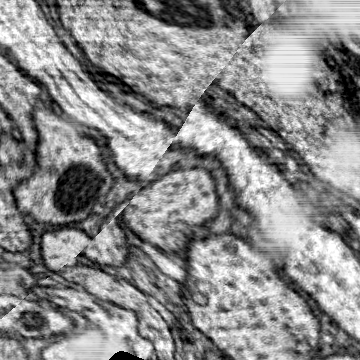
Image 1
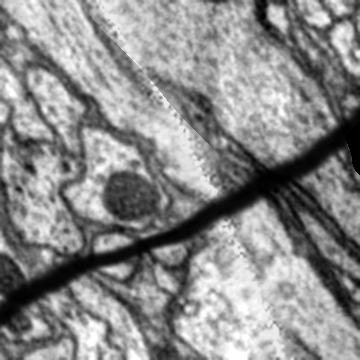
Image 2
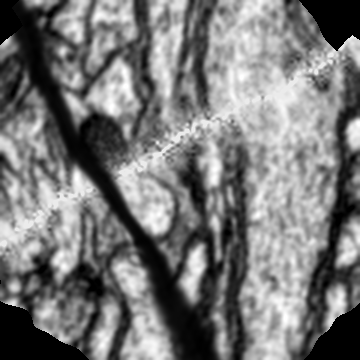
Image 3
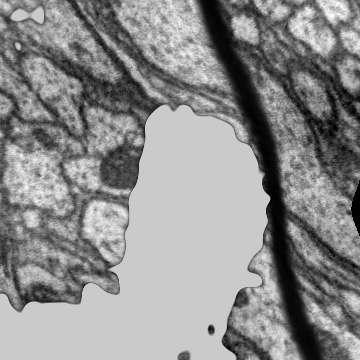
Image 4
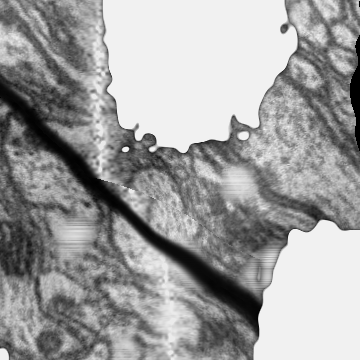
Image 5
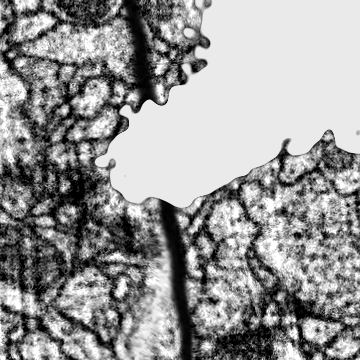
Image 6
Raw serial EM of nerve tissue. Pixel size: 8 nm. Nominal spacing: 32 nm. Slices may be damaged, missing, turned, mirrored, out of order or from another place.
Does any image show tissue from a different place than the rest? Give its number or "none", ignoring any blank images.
6

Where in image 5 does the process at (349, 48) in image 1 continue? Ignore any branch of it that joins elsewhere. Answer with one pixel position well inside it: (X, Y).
(299, 19)

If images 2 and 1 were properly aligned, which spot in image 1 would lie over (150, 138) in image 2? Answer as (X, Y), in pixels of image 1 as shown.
(111, 130)

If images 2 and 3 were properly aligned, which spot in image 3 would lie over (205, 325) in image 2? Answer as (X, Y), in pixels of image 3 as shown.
(141, 277)

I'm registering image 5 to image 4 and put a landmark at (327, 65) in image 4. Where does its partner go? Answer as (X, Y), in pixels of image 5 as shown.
(324, 58)

